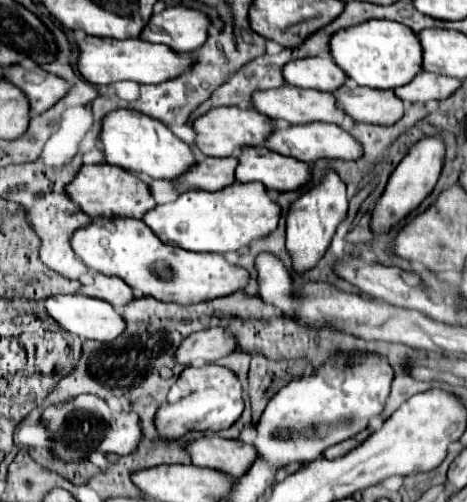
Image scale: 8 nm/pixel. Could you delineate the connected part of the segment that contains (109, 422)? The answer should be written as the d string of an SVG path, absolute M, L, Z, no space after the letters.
M82 394L76 396L62 406L48 406L44 410L44 420L50 430L54 430L54 454L62 460L74 462L80 458L88 458L90 450L98 450L102 454L114 452L120 456L130 454L138 440L140 440L140 426L138 426L138 416L122 412L116 420L112 420L112 412L104 400L98 396Z

